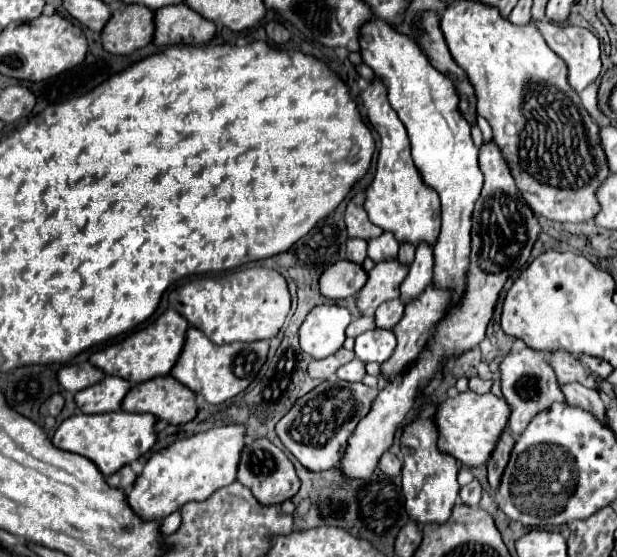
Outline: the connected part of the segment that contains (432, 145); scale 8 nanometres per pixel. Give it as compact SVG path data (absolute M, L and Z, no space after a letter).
M373 17L361 25L359 45L363 63L367 63L383 79L389 103L407 127L411 155L423 181L441 197L441 231L433 247L433 281L435 285L449 285L449 289L453 289L451 305L455 305L461 299L461 291L465 291L471 245L471 213L483 185L483 175L477 165L477 147L471 139L471 127L459 111L459 95L453 81L429 63L415 37L399 33L389 23Z

